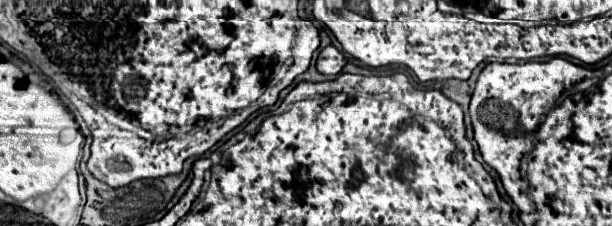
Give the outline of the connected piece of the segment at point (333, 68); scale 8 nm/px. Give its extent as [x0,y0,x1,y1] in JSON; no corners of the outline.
[317,45,347,75]

